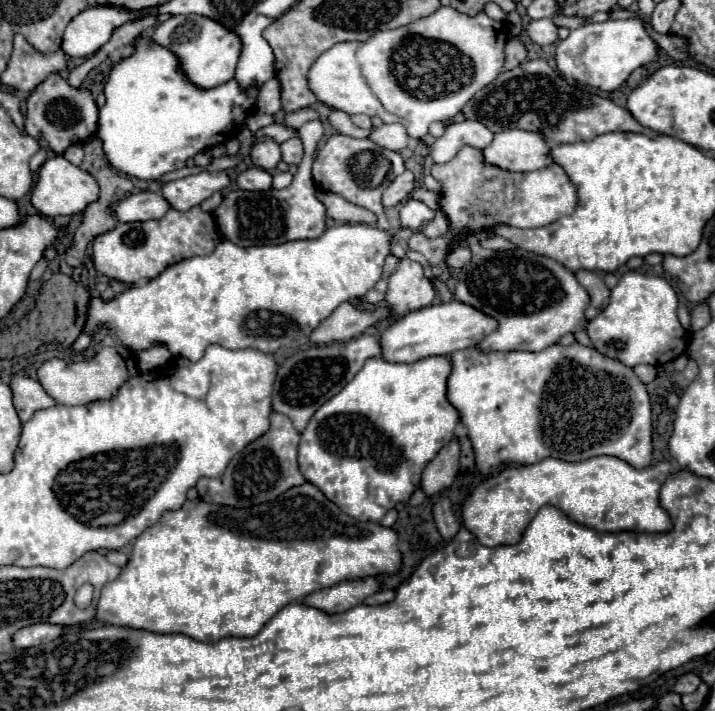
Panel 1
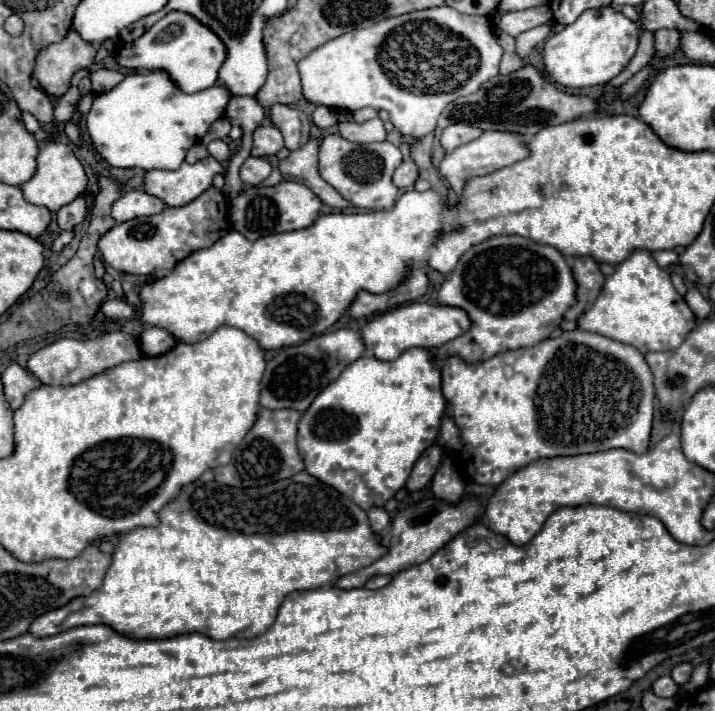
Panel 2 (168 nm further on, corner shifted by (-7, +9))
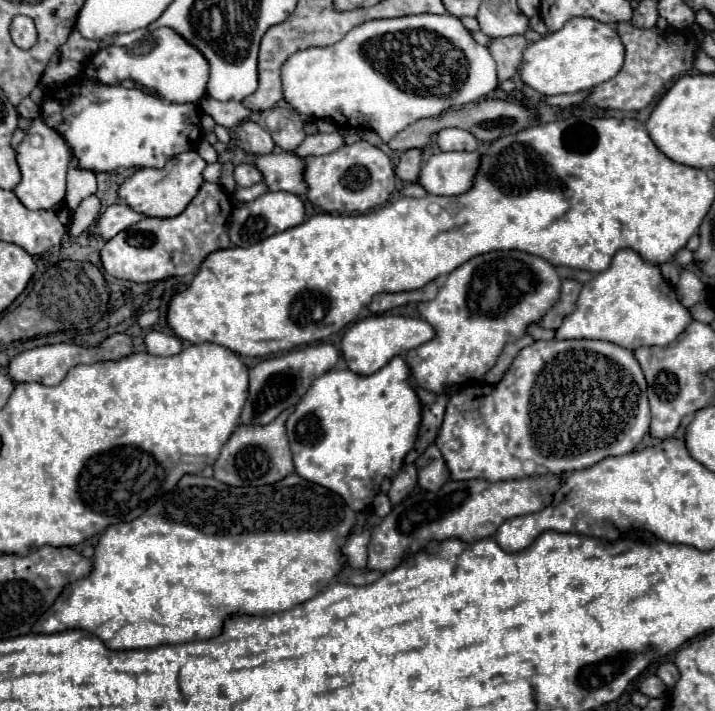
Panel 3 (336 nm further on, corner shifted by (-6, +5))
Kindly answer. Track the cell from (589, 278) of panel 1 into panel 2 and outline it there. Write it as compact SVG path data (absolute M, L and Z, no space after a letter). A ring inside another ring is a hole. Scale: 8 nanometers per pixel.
M575 257L573 259L573 275L577 279L577 303L565 313L565 319L579 319L583 311L591 309L595 303L595 295L599 295L599 287L603 287L605 275L599 269L599 263L591 257Z

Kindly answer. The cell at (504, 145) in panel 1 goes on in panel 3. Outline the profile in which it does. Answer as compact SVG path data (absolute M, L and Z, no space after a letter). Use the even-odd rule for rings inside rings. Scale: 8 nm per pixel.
M434 153L420 169L416 183L432 195L460 195L472 187L478 163L478 153Z

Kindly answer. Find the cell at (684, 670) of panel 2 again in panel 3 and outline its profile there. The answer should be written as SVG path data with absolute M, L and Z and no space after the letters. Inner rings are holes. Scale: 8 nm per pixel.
M662 663L658 669L656 669L656 675L666 683L666 687L674 687L674 683L678 681L678 669L674 663Z

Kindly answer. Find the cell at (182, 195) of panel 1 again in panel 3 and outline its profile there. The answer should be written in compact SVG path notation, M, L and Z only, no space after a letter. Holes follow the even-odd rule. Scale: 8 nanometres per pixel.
M186 151L186 153L170 159L162 169L146 167L146 169L138 169L130 177L126 177L124 183L118 187L118 197L132 211L138 211L146 217L158 217L158 219L176 217L186 209L186 205L194 199L200 185L204 183L204 179L202 179L204 167L206 167L206 161L196 151Z

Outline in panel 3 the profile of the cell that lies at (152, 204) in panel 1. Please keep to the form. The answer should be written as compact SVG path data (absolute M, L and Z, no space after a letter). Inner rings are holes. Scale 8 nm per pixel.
M116 203L116 205L110 205L98 219L96 223L96 229L94 229L94 235L96 237L102 237L104 241L112 239L114 235L118 235L120 231L124 231L126 227L138 223L140 219L144 219L144 215L132 211L128 205L124 203Z

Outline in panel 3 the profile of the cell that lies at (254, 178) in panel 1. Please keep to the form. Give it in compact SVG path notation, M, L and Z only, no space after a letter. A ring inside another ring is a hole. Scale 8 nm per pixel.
M238 165L234 169L234 179L236 179L238 187L250 187L254 183L260 183L262 175L254 165Z

